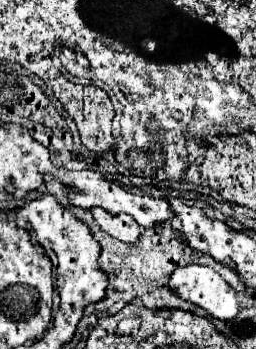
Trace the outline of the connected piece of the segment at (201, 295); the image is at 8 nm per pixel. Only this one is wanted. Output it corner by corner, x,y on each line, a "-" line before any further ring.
189,264
177,268
169,278
169,288
213,318
233,320
239,312
235,290
209,266

